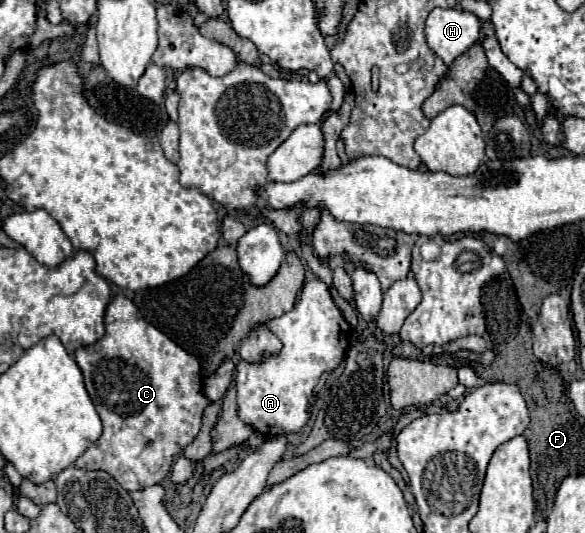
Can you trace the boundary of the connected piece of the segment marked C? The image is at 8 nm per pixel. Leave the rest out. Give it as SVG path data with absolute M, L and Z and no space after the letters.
M123 295L113 297L107 307L105 337L95 345L77 349L75 361L83 371L87 393L91 395L93 405L103 421L103 435L75 461L75 467L107 471L127 491L161 483L169 475L175 457L201 429L201 415L209 399L201 391L203 385L199 361L173 343L165 333L147 323L139 309Z

